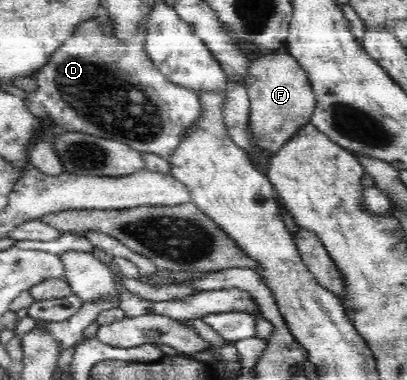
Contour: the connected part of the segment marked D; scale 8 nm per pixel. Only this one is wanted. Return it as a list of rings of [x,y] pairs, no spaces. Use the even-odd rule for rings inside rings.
[[[96,18],[82,21],[52,54],[50,62],[37,71],[34,78],[36,88],[28,94],[27,109],[37,118],[49,116],[56,124],[55,132],[58,135],[74,132],[93,134],[98,138],[121,142],[141,153],[168,157],[178,146],[183,132],[201,113],[199,98],[195,90],[170,82],[150,60],[145,47],[147,18],[138,22],[133,30],[129,37],[118,39]]]

